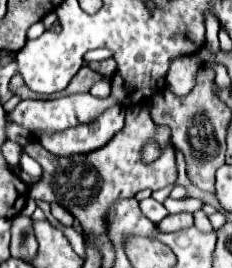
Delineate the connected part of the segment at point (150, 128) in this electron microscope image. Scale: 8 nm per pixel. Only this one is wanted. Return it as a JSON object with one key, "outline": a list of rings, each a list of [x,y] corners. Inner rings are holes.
{"outline":[[[136,104],[136,106],[130,106],[126,108],[126,124],[124,128],[102,148],[94,150],[94,152],[88,152],[88,154],[74,154],[74,156],[52,156],[52,152],[48,152],[46,148],[42,148],[38,142],[30,142],[28,146],[24,146],[24,152],[30,154],[40,166],[42,166],[42,180],[36,182],[32,188],[30,188],[30,196],[34,200],[44,200],[44,202],[56,202],[60,204],[62,208],[66,208],[84,228],[86,236],[88,232],[94,234],[98,240],[102,238],[102,226],[106,224],[106,214],[110,210],[110,206],[120,200],[120,198],[134,198],[136,192],[140,192],[142,188],[150,188],[150,190],[160,190],[168,184],[174,184],[176,178],[178,178],[178,166],[176,166],[176,152],[174,148],[168,144],[168,138],[170,138],[170,130],[166,126],[156,126],[150,118],[150,112],[148,112],[148,106],[146,104]],[[148,140],[156,140],[164,150],[162,150],[162,156],[152,162],[152,164],[142,164],[140,160],[140,148],[142,144],[146,144]]]}

